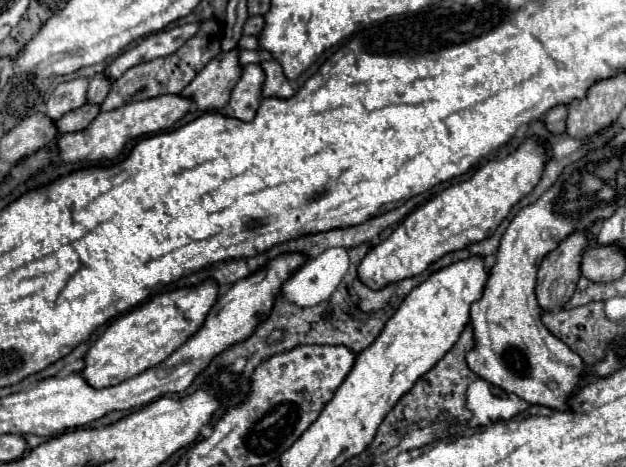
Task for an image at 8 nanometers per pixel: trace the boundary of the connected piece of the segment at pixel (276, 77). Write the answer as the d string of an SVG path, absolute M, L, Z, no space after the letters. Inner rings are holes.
M260 62L260 66L266 72L266 82L262 88L262 96L276 96L276 98L290 98L294 94L292 82L284 76L282 64L274 62Z

